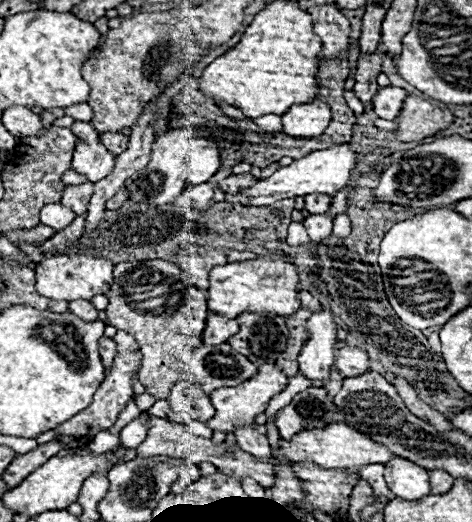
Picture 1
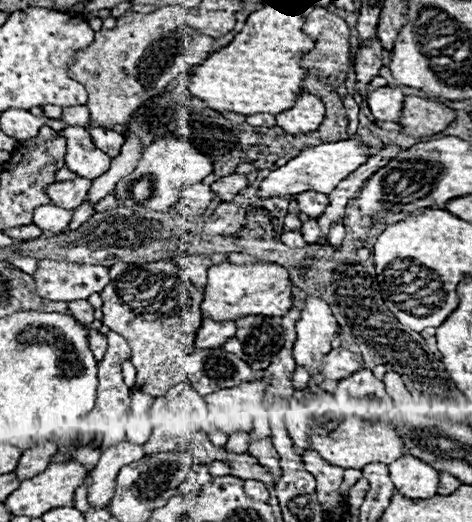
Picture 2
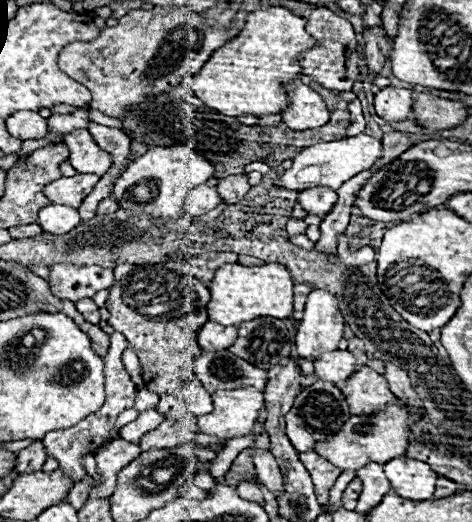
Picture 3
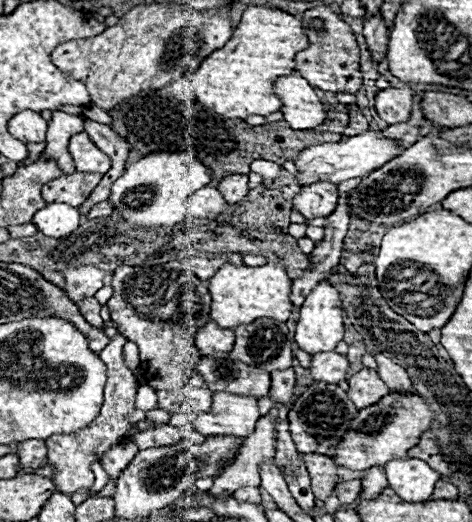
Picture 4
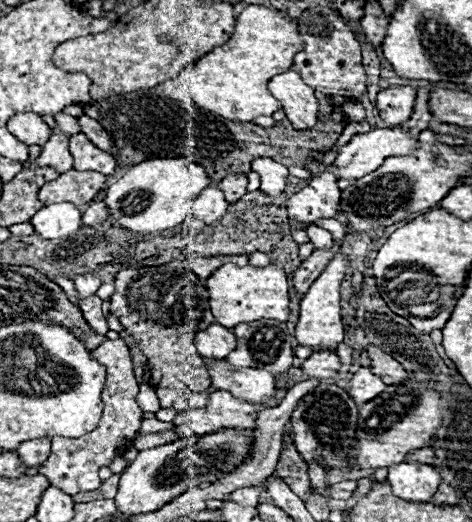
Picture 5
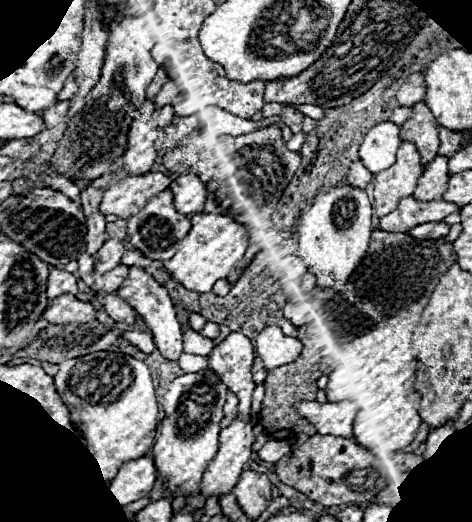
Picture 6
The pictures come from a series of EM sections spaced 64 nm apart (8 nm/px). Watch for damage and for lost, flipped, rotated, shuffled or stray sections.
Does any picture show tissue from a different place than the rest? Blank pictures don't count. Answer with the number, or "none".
none

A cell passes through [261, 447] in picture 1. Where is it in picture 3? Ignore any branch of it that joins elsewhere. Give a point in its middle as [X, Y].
[269, 474]

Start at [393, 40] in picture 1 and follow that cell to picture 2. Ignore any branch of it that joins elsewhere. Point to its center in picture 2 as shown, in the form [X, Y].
[393, 15]

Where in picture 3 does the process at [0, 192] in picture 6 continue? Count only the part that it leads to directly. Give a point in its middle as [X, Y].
[350, 496]

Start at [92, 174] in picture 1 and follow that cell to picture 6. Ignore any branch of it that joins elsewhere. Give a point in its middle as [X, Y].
[409, 212]

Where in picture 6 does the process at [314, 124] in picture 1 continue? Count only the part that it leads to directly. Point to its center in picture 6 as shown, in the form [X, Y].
[335, 418]

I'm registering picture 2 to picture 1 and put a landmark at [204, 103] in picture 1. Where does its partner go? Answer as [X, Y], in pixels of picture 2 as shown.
[199, 103]

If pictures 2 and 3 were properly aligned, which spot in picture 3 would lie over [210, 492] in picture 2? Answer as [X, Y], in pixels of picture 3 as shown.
[205, 492]

